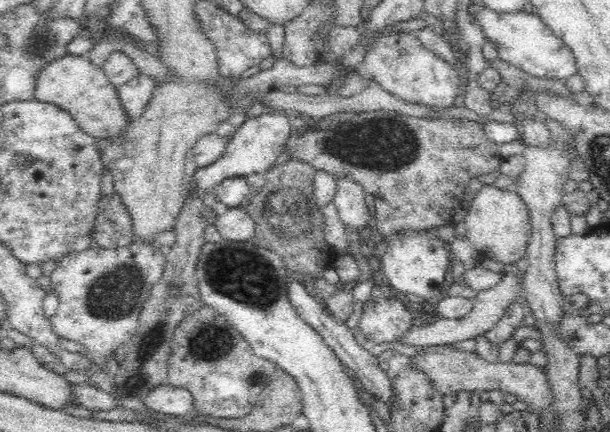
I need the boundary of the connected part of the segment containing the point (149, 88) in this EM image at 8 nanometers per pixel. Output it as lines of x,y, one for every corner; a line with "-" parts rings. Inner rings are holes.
141,74
118,90
119,100
125,109
129,123
134,123
141,118
141,115
144,115
145,109
153,98
155,87
155,81

